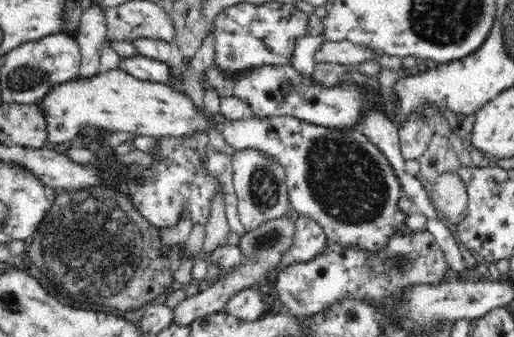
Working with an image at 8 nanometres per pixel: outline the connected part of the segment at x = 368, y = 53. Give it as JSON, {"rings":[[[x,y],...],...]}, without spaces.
{"rings":[[[347,40],[323,41],[323,44],[315,52],[316,63],[332,63],[343,65],[357,65],[370,61],[377,55],[367,47],[360,47]]]}

